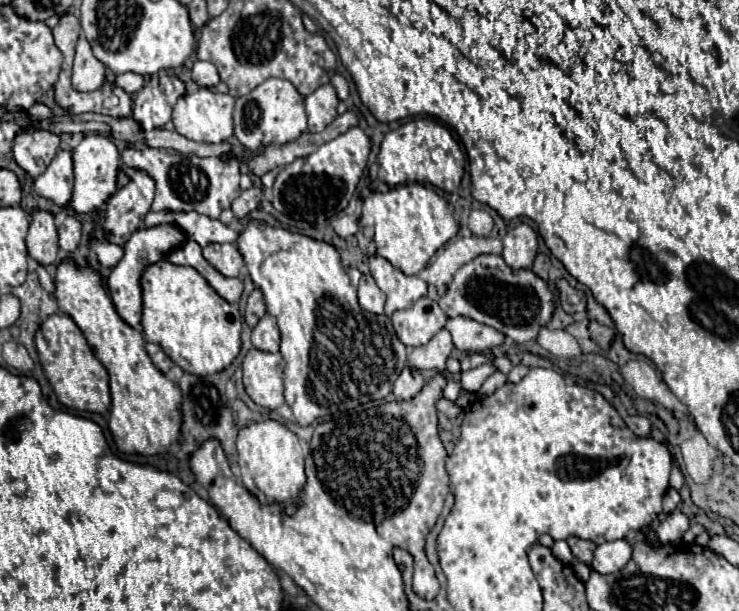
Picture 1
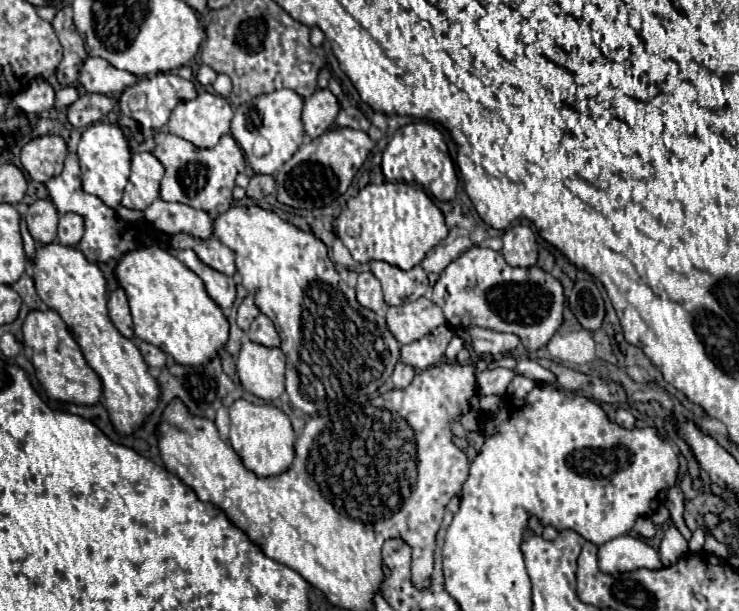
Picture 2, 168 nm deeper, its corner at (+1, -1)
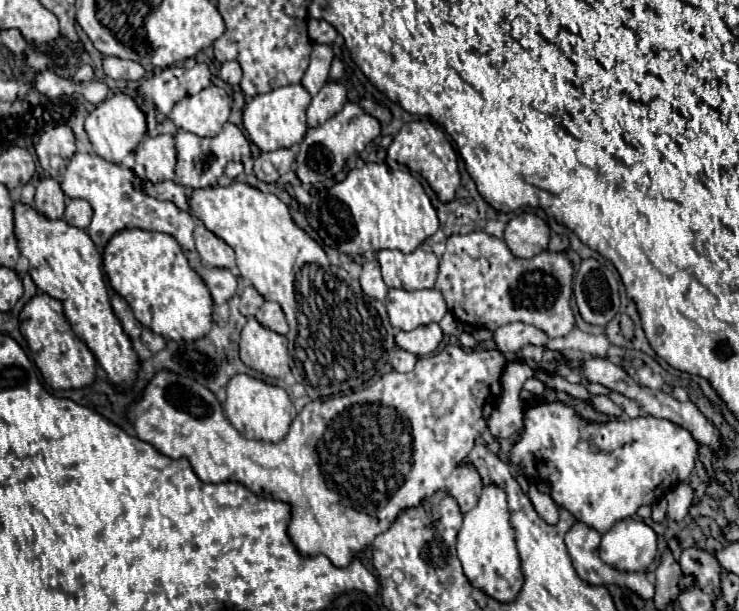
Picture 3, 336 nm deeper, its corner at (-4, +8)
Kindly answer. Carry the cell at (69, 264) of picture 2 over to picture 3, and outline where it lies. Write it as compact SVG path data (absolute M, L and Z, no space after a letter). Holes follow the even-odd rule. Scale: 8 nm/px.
M25 203L13 205L13 221L17 247L19 253L29 259L29 275L33 283L43 293L63 303L63 311L73 333L91 349L99 365L105 369L109 381L113 385L133 385L139 361L131 347L131 339L125 335L111 309L101 269L101 255L91 237L83 229L69 225L65 219L47 219Z

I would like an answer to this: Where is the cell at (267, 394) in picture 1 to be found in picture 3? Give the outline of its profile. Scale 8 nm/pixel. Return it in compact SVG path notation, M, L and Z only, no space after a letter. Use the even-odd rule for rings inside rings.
M247 317L239 341L241 361L251 369L283 379L289 373L289 353L287 337L263 327L255 317Z

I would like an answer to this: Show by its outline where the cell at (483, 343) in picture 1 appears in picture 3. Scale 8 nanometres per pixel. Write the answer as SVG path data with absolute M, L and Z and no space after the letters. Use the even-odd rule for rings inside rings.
M509 323L495 331L495 343L501 353L515 353L527 343L545 345L547 341L549 341L549 337L545 333L541 333L537 327L531 327L525 323Z

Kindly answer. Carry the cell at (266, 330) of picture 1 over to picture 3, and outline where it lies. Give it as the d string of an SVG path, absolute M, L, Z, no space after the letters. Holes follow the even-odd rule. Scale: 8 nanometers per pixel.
M265 301L263 307L255 313L257 321L265 327L269 327L271 331L275 333L281 333L281 335L287 335L289 333L289 327L287 327L287 319L285 319L285 313L283 309L279 307L279 303L275 301Z

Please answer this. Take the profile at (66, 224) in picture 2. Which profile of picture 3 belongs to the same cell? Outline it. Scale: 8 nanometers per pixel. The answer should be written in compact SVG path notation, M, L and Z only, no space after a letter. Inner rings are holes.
M71 199L65 207L65 221L69 225L75 225L79 229L87 229L87 225L91 223L93 217L93 209L85 199Z

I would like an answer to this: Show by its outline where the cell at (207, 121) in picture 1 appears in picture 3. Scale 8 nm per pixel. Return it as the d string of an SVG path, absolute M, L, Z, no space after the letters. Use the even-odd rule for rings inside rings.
M207 87L175 103L171 119L183 131L199 137L215 137L231 113L231 97L221 87Z

